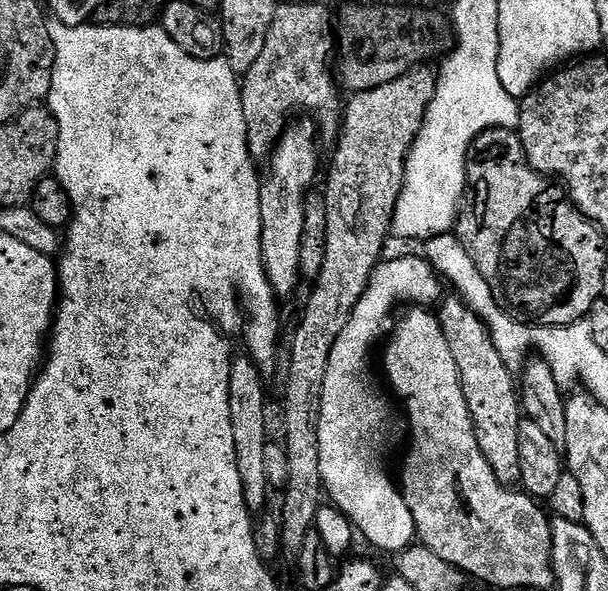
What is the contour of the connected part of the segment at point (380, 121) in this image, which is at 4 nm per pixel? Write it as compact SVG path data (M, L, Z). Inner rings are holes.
M421 64L409 74L403 74L390 84L378 88L357 90L347 99L342 110L340 132L335 139L336 151L332 154L332 167L328 170L328 183L324 186L322 197L326 208L326 260L322 272L311 283L308 303L300 314L300 323L292 334L292 355L288 358L288 375L284 378L284 438L282 445L286 456L286 484L282 488L284 503L280 506L280 545L285 551L298 552L306 544L306 536L313 533L318 508L325 497L322 480L322 464L318 464L318 416L322 400L322 384L326 384L326 364L334 348L334 340L346 328L352 309L366 292L370 276L382 261L380 253L384 241L390 238L392 216L396 201L404 183L404 165L416 133L424 123L424 113L436 91L437 75L432 74L431 65Z

